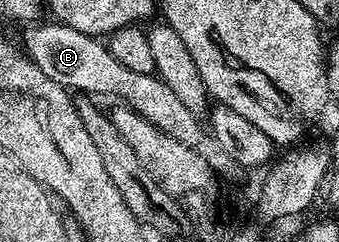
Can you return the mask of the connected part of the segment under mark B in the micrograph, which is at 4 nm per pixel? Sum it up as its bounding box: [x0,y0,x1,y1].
[23,20,195,137]

